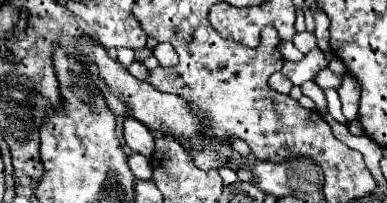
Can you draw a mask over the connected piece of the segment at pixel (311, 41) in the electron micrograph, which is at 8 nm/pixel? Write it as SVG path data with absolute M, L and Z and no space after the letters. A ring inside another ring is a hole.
M303 31L303 33L295 33L291 41L293 41L293 45L295 45L301 53L307 53L309 49L315 49L315 47L317 47L317 43L315 43L315 35L311 35L311 33L307 33L307 31Z

